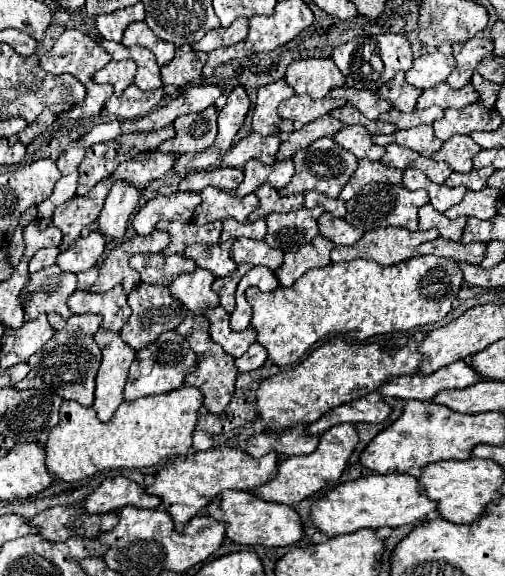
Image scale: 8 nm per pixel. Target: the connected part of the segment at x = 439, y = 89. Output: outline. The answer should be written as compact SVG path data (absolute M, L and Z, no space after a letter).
M439 82L429 90L423 90L423 94L419 96L417 108L429 108L429 106L439 106L439 108L465 108L473 102L479 100L479 94L473 90L471 84L455 90L451 88L447 82Z

